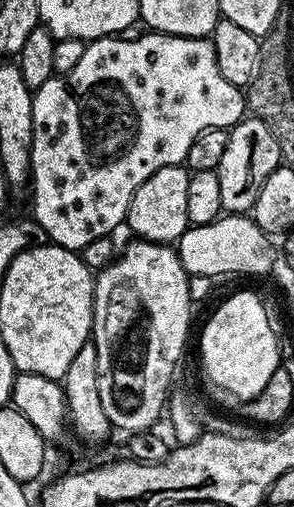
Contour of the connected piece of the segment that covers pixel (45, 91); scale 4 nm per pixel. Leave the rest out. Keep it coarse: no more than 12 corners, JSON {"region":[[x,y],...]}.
{"region":[[213,41],[84,45],[33,92],[32,219],[82,250],[247,112]]}

